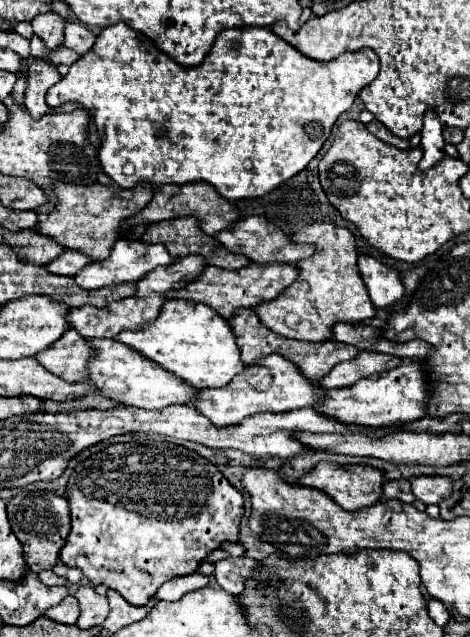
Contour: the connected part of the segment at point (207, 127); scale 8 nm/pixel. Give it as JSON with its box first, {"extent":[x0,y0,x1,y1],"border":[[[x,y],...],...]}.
{"extent":[46,24,380,202],"border":[[[114,24],[114,26],[104,28],[98,34],[98,40],[92,46],[92,50],[86,52],[78,62],[74,62],[70,66],[70,72],[58,84],[54,84],[48,90],[46,102],[52,108],[58,108],[58,106],[62,106],[66,102],[76,102],[82,108],[92,112],[92,116],[96,120],[98,134],[100,134],[100,150],[98,150],[100,164],[102,164],[104,172],[120,188],[134,188],[138,184],[150,184],[152,188],[160,188],[164,184],[208,182],[218,190],[218,194],[222,194],[222,198],[226,198],[230,202],[236,202],[236,200],[244,200],[244,198],[264,196],[264,194],[272,192],[276,186],[280,186],[282,182],[286,182],[292,176],[296,176],[298,172],[302,172],[308,166],[308,162],[318,154],[318,150],[322,148],[326,138],[330,136],[330,130],[332,130],[336,118],[342,112],[346,112],[352,106],[358,92],[378,76],[378,68],[380,68],[378,56],[370,48],[364,48],[364,50],[358,50],[358,52],[344,52],[336,60],[324,64],[324,62],[316,62],[312,58],[302,56],[298,50],[292,50],[290,44],[286,44],[282,38],[278,38],[270,28],[258,28],[258,26],[222,30],[222,34],[218,34],[218,40],[214,42],[212,50],[204,58],[204,62],[200,66],[188,68],[188,66],[176,64],[172,58],[168,58],[164,52],[160,52],[154,46],[154,42],[150,42],[150,38],[146,38],[144,34],[138,34],[136,30],[130,30],[126,24]]]}

